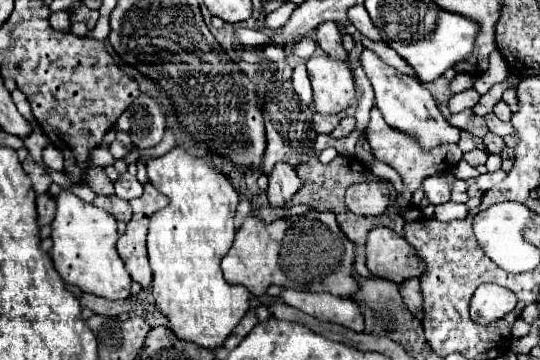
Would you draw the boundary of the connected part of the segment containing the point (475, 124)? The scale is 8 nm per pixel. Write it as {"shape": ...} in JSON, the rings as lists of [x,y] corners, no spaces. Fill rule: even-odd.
{"shape":[[[466,109],[466,111],[462,111],[462,113],[450,115],[448,123],[454,125],[454,127],[458,127],[458,129],[464,129],[464,131],[476,135],[476,137],[484,137],[484,135],[488,133],[488,127],[486,127],[484,117],[474,115],[472,109]]]}

